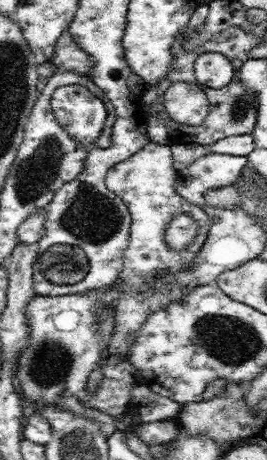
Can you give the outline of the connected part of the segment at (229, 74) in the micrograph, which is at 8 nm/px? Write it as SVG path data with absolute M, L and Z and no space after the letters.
M203 52L197 56L193 63L197 83L221 89L233 79L234 67L221 52Z

